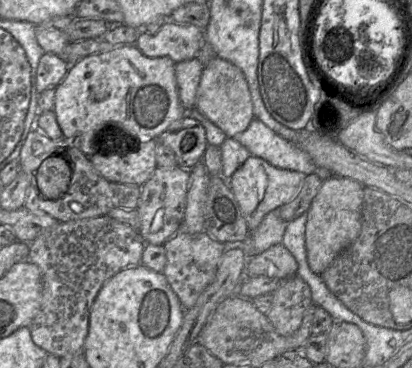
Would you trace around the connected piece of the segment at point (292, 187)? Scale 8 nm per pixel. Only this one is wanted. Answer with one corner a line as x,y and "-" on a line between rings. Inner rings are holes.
250,155
229,179
229,187
246,221
249,233
253,232
264,216
291,201
298,193
306,175
277,168
262,158

